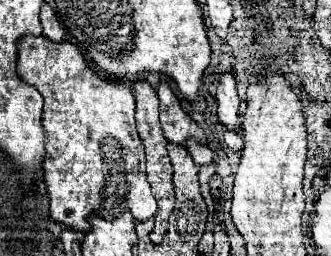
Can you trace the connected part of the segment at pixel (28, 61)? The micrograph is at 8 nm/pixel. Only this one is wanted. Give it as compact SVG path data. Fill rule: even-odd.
M27 34L17 42L17 74L39 90L45 98L43 128L45 128L45 160L43 180L49 192L49 216L78 232L90 230L89 214L101 214L107 220L129 210L137 220L147 220L155 214L157 204L145 178L145 152L135 128L135 98L127 80L109 80L97 76L83 60L79 48L71 42L53 42L45 36Z

